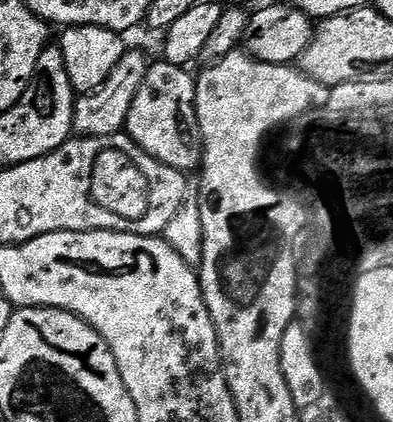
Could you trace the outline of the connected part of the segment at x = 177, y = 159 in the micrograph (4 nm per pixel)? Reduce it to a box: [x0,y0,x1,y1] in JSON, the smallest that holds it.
[125,60,202,172]

